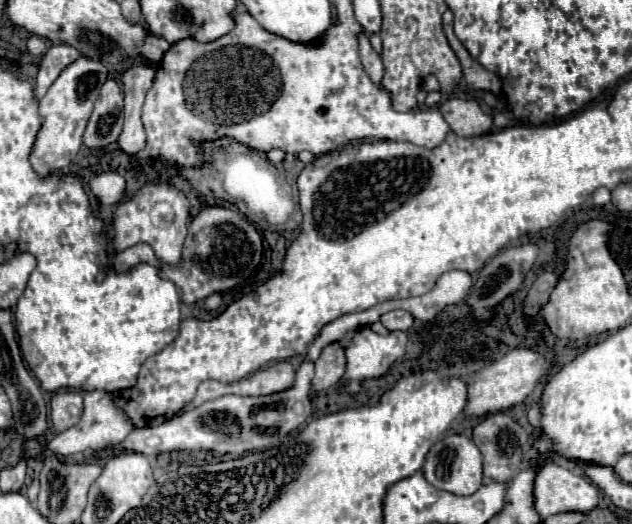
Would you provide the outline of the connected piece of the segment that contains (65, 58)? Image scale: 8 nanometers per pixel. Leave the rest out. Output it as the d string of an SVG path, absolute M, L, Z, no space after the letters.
M51 45L49 51L43 55L41 65L39 65L39 73L37 73L37 81L35 81L35 93L37 99L41 99L45 95L45 91L49 89L49 85L59 77L59 73L73 63L79 57L79 51L71 45Z

